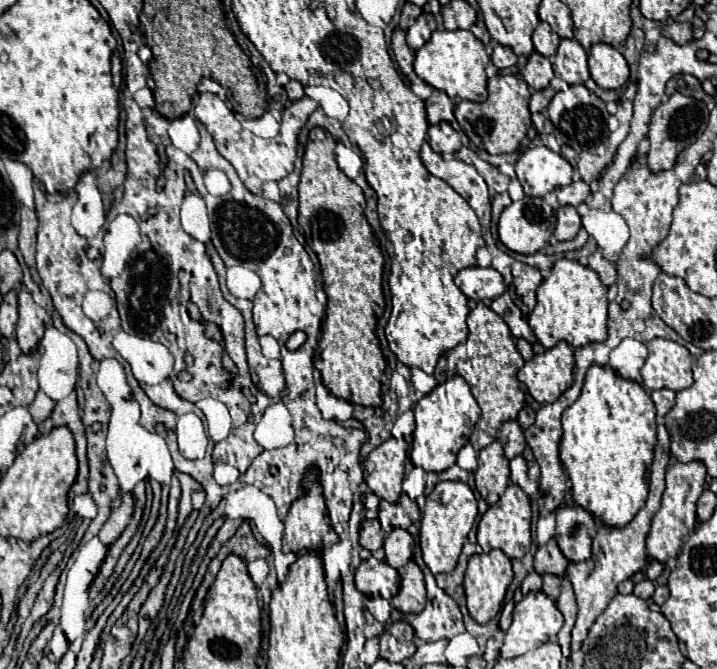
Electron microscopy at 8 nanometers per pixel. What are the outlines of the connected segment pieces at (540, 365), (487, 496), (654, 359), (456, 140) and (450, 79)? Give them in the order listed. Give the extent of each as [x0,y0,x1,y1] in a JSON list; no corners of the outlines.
[[517,341,573,403],[475,441,509,505],[641,339,693,391],[427,123,463,153],[413,29,489,103]]

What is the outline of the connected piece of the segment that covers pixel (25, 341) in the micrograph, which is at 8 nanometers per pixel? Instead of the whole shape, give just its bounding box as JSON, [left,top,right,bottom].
[15,291,47,355]

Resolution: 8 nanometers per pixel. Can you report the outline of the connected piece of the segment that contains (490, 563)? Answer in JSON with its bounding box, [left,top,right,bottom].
[463,549,513,623]

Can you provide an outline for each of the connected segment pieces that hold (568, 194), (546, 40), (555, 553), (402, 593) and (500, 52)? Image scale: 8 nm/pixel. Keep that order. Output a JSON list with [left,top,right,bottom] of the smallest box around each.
[[555,179,591,207],[533,23,561,59],[535,539,569,577],[391,561,425,613],[491,45,517,69]]

